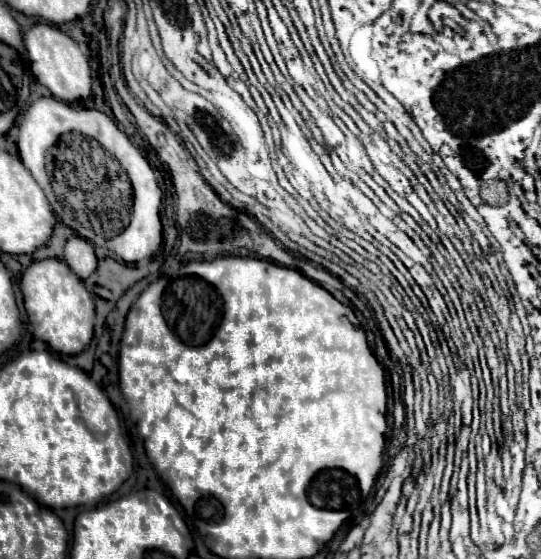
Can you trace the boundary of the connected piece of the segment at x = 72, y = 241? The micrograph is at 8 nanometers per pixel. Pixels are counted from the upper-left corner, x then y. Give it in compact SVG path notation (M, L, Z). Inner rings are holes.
M70 237L64 249L64 261L80 277L86 279L96 271L96 255L92 243L82 237Z

